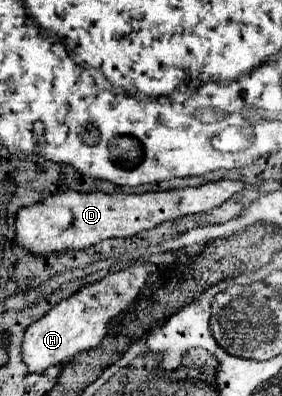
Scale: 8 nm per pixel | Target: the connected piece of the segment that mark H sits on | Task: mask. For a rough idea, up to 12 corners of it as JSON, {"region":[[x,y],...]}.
{"region":[[149,264],[107,274],[25,330],[29,372],[95,348]]}

